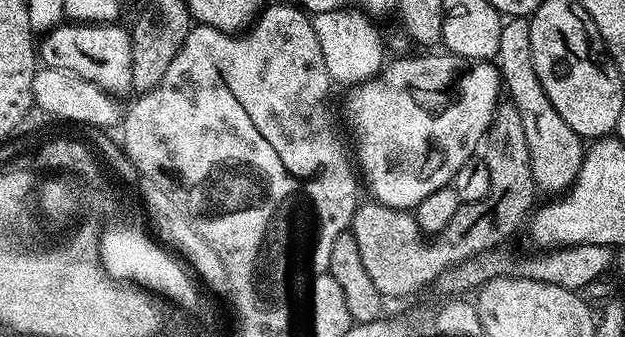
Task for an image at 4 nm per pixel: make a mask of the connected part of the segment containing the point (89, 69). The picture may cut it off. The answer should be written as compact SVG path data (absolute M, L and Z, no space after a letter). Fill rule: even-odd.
M66 21L52 28L45 34L44 39L50 42L50 51L58 55L57 62L66 71L76 73L96 86L103 87L108 93L119 93L135 86L132 73L132 45L130 44L130 32L124 26L118 27L117 22L103 21Z

